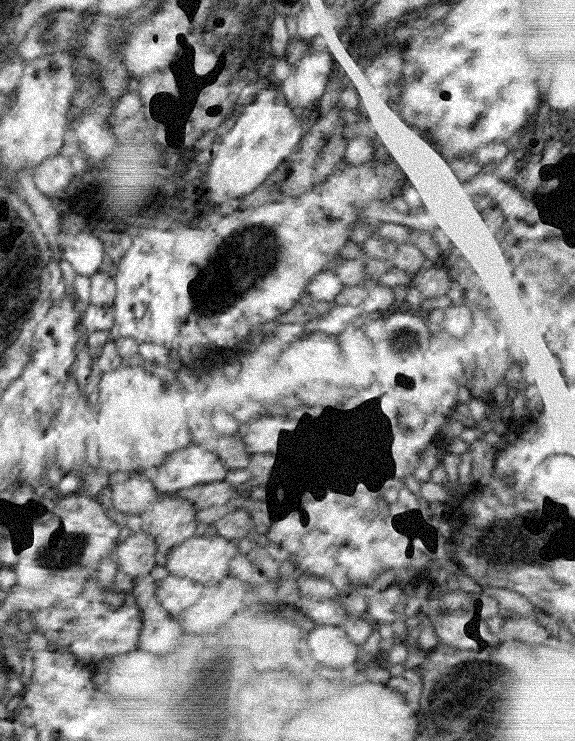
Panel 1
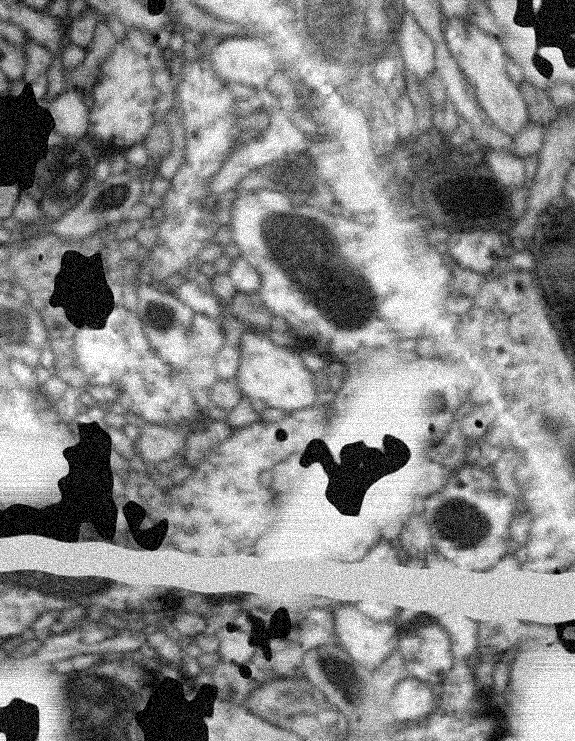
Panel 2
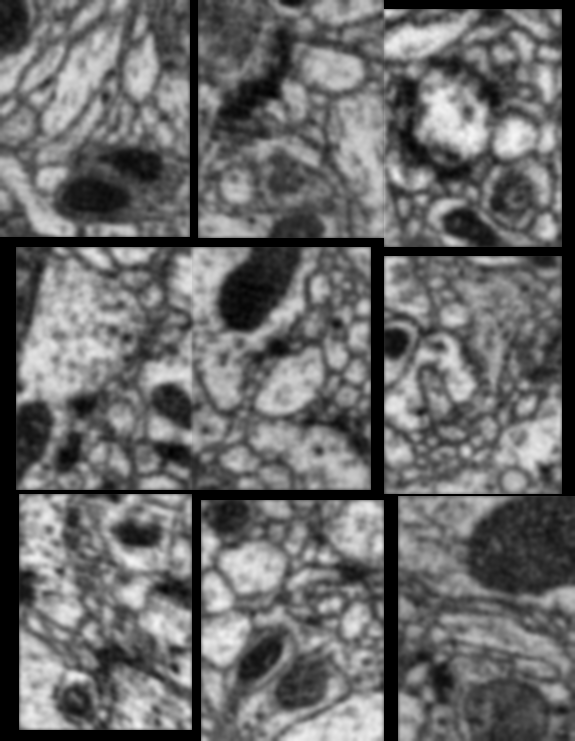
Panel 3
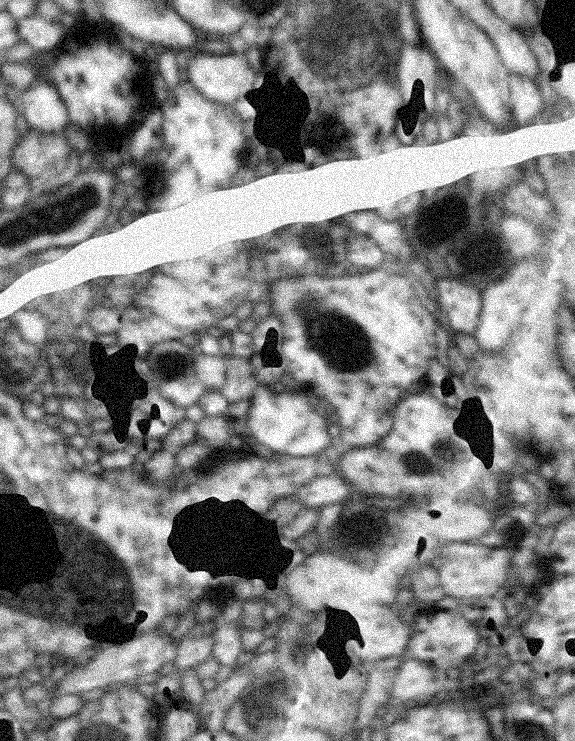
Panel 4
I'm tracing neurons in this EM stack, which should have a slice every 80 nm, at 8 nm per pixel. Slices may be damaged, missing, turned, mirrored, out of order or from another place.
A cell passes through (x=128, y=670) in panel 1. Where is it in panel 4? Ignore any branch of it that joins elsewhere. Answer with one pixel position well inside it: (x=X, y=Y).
(x=418, y=679)

